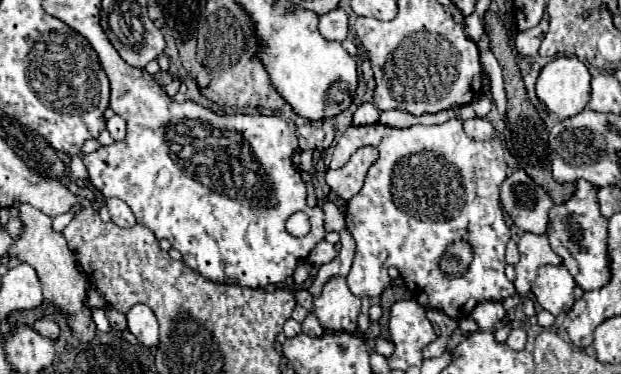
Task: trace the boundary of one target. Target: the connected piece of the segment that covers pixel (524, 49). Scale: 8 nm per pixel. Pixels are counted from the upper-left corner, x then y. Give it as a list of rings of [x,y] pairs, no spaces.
[[[542,19],[539,22],[539,26],[531,28],[531,30],[525,30],[525,32],[519,32],[517,38],[515,38],[515,48],[521,56],[537,56],[539,54],[539,44],[543,40],[547,32],[547,20]]]

